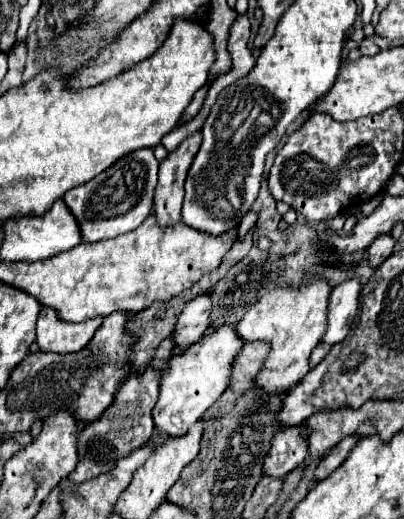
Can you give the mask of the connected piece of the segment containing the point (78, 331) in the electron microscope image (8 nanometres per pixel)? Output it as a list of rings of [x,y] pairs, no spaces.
[[[44,306],[36,322],[36,344],[42,352],[74,354],[74,352],[80,352],[92,340],[100,324],[102,324],[102,318],[92,318],[80,324],[58,322],[56,314],[52,314],[52,310]]]

